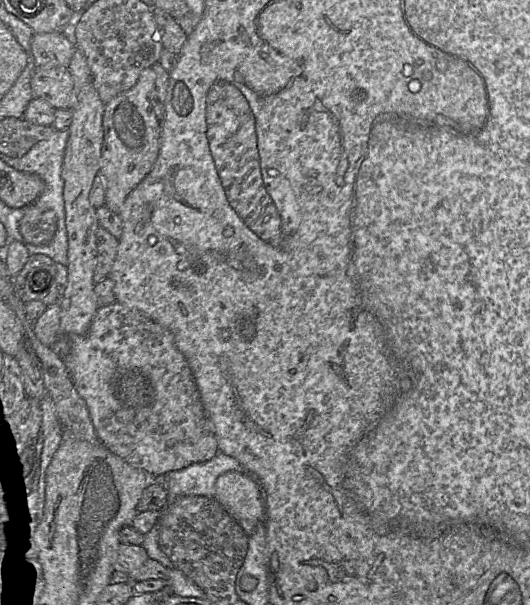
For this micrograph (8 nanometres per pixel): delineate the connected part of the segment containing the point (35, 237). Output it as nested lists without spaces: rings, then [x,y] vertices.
[[[34,203],[25,207],[27,207],[26,213],[20,221],[20,233],[23,239],[33,245],[48,244],[57,229],[54,212]]]

